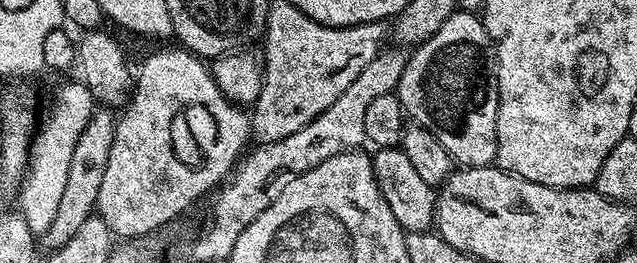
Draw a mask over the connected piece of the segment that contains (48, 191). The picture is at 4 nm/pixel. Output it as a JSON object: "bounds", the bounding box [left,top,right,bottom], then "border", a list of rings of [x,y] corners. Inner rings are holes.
{"bounds":[18,82,97,237],"border":[[[82,82],[67,83],[55,95],[55,104],[51,107],[51,112],[47,115],[47,120],[42,120],[37,134],[31,145],[31,157],[29,166],[21,180],[19,191],[18,210],[23,216],[25,225],[29,225],[31,232],[36,237],[41,237],[53,225],[53,217],[57,217],[57,209],[61,205],[61,197],[65,190],[65,180],[69,177],[69,161],[73,158],[73,149],[77,149],[77,139],[87,125],[91,115],[96,111],[97,104],[95,98],[89,93],[89,89],[83,86]]]}

